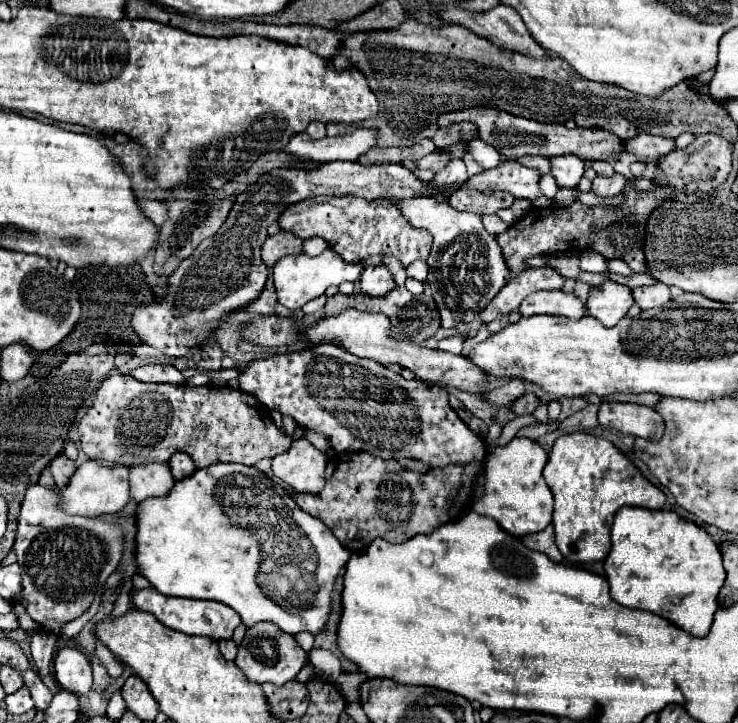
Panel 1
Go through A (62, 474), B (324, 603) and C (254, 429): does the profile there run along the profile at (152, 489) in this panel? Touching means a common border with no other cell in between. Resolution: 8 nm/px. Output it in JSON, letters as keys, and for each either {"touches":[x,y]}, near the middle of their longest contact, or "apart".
{"A":"apart","B":{"touches":[160,496]},"C":{"touches":[149,463]}}

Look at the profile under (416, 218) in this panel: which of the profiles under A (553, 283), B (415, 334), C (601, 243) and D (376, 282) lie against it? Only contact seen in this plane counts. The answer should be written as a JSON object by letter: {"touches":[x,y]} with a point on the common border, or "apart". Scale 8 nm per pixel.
{"A":{"touches":[493,297]},"B":{"touches":[438,310]},"C":{"touches":[503,256]},"D":"apart"}

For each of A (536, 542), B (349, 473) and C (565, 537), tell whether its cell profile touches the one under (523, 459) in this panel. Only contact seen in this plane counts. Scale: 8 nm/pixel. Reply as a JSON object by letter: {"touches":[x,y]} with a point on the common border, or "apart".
{"A":{"touches":[536,531]},"B":{"touches":[484,465]},"C":{"touches":[548,487]}}

